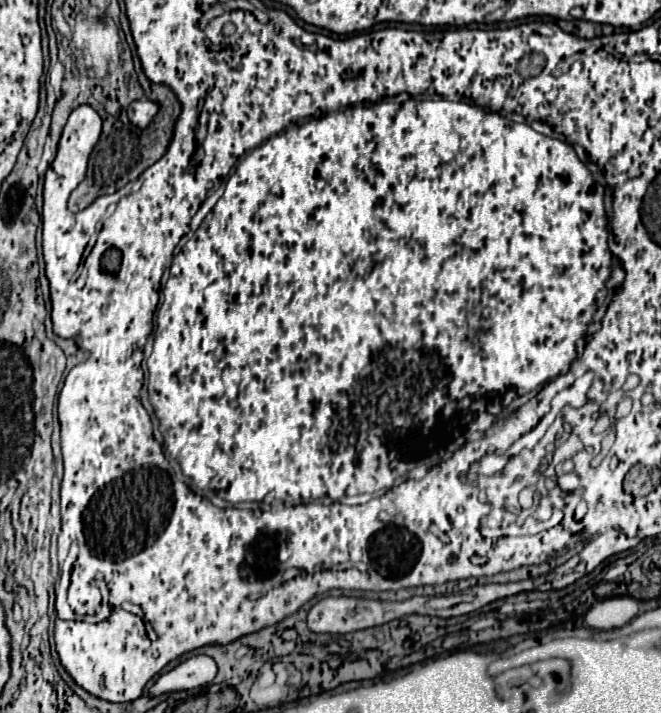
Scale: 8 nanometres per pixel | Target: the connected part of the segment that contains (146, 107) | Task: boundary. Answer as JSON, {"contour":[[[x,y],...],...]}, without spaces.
{"contour":[[[136,100],[128,106],[128,118],[132,120],[132,124],[136,124],[138,128],[146,128],[150,124],[150,120],[156,116],[158,112],[158,104],[150,102],[150,100]]]}

